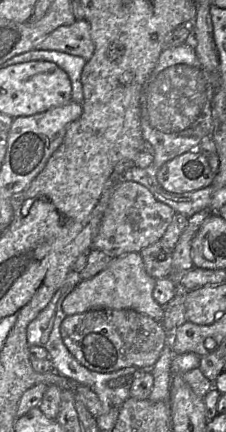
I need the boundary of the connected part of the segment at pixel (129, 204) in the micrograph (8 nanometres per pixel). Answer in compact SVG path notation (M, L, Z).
M121 180L113 189L92 248L113 258L129 252L140 252L162 239L174 214L175 211L158 200L146 186L133 180Z

